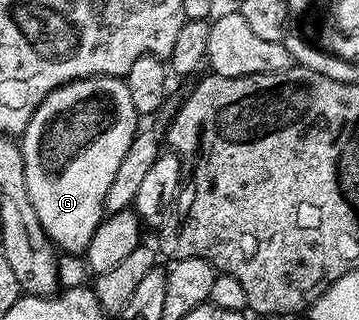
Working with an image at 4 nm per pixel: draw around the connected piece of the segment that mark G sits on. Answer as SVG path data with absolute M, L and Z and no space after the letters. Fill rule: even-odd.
M96 76L82 78L77 82L66 82L65 85L49 92L45 100L41 100L39 107L33 112L29 124L23 129L21 135L25 188L33 204L33 212L37 212L37 220L41 220L43 230L60 251L68 250L71 254L82 255L86 251L89 240L93 240L93 232L105 217L103 205L105 196L109 192L109 184L113 184L113 176L117 176L117 168L121 166L121 160L125 160L125 152L129 152L133 144L136 129L137 115L133 108L133 100L129 100L129 88L123 78ZM99 92L113 94L113 98L119 100L119 120L113 126L113 130L101 136L91 150L89 148L85 150L83 158L79 156L61 174L39 174L37 162L35 162L37 132L55 112L71 106L75 100L83 100L85 96L99 94Z

